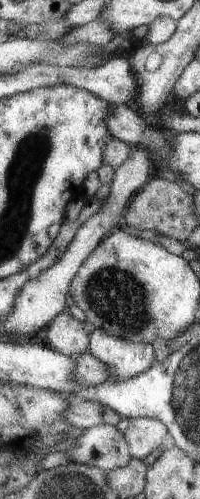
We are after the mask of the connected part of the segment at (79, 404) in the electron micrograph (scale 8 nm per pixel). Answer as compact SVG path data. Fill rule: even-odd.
M73 400L64 413L66 422L72 428L81 430L98 425L116 426L123 418L111 408L95 401Z

